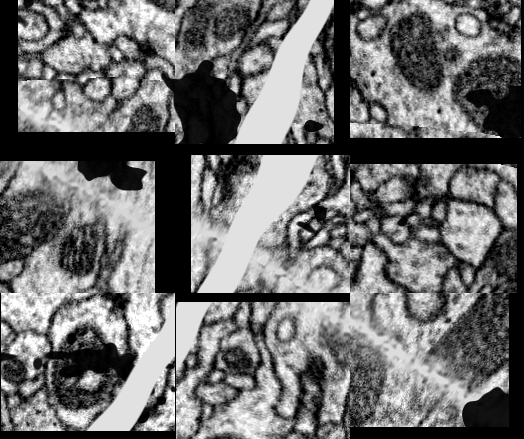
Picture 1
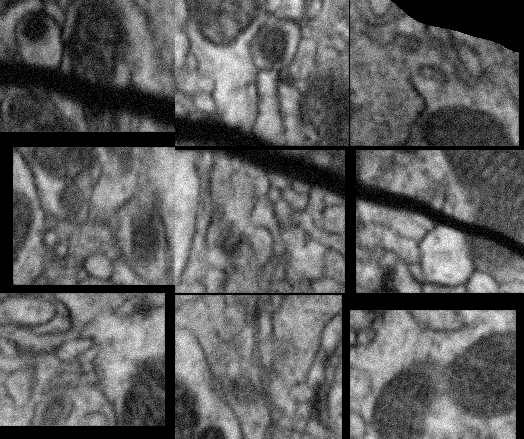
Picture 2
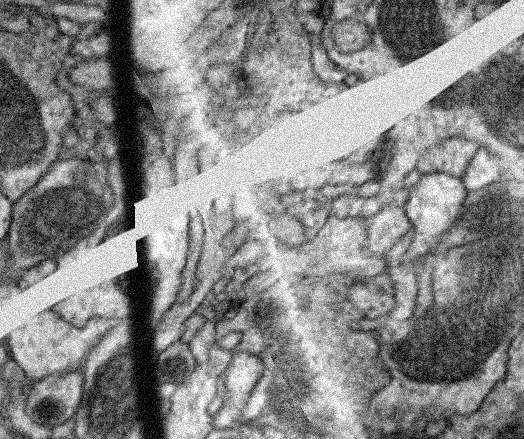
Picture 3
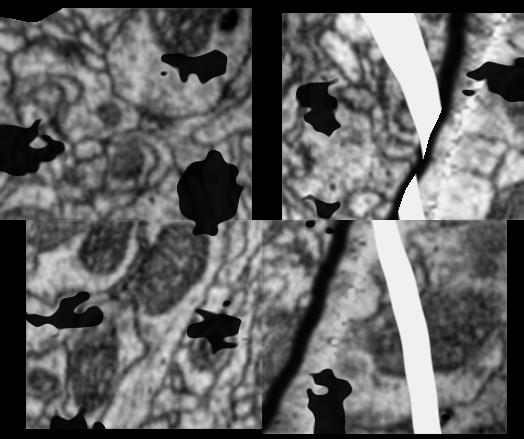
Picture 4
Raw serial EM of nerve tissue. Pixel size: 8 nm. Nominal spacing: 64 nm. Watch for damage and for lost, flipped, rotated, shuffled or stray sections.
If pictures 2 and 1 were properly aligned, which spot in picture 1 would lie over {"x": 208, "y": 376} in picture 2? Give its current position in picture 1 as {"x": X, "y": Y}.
{"x": 184, "y": 25}

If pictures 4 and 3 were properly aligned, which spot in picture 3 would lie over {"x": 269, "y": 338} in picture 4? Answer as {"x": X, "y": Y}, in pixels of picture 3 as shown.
{"x": 264, "y": 326}

